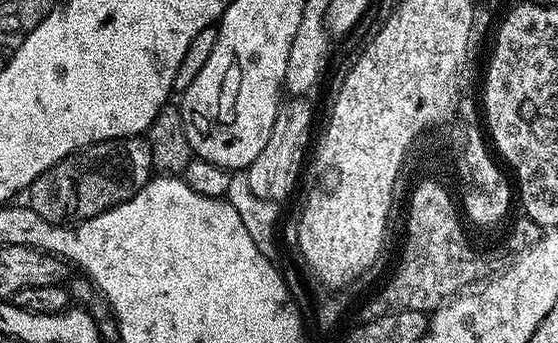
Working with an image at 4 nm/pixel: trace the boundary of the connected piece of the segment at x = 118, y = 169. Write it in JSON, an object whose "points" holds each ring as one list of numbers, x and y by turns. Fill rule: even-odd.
{"points":[[137,136,135,138,102,138,94,144,89,146,82,146,73,149,72,153,65,154,62,160,58,160,48,170,43,170,42,176,32,179,32,185,30,187,30,193,32,193,32,199,30,199,30,205,34,212,38,212,38,216,42,216,47,222,58,222,75,224,77,222,84,222,87,218,93,218,98,216,102,212,106,212,110,208,114,208,118,204,122,204,126,200,130,200,135,194,144,187,145,184,153,177,154,167,152,165,152,149,149,148,147,141,143,137]]}

